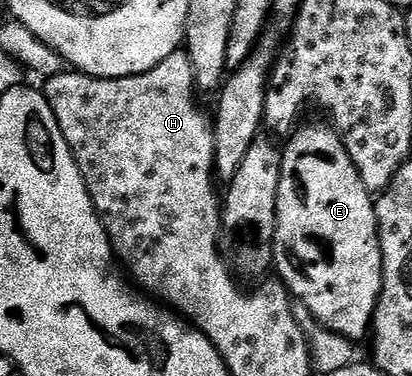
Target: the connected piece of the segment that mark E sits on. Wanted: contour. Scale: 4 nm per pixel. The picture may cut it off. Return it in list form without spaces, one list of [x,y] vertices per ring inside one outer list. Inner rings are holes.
[[[306,125],[295,128],[289,134],[287,145],[282,149],[282,170],[280,171],[280,187],[278,188],[278,198],[276,199],[276,235],[274,236],[274,264],[273,268],[278,269],[277,276],[283,285],[286,286],[291,298],[294,301],[302,301],[311,315],[323,326],[330,329],[336,335],[344,336],[353,343],[359,343],[371,332],[374,323],[374,312],[378,306],[378,300],[382,294],[382,248],[378,238],[378,216],[374,210],[376,201],[364,187],[364,179],[360,179],[360,171],[356,163],[352,163],[352,155],[344,147],[342,137],[337,129],[326,125]]]

